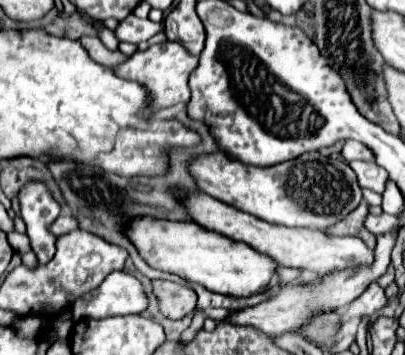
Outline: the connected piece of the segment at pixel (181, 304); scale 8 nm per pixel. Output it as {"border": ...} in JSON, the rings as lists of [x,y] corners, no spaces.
{"border":[[[153,280],[153,292],[159,300],[159,312],[169,320],[187,316],[197,304],[197,294],[193,288],[169,280]]]}

